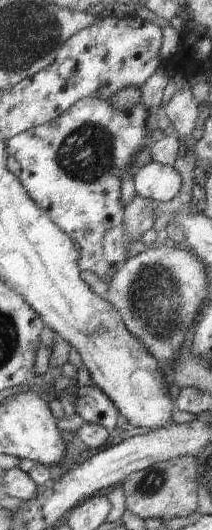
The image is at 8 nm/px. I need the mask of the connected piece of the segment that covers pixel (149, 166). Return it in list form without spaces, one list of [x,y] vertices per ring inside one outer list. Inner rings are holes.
[[[146,159],[135,171],[134,188],[141,196],[153,198],[158,204],[168,204],[181,190],[181,176],[171,165]]]

